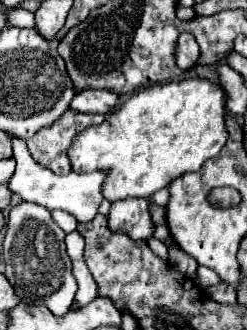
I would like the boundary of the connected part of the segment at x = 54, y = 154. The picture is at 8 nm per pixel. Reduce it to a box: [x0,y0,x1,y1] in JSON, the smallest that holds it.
[28,109,104,175]

